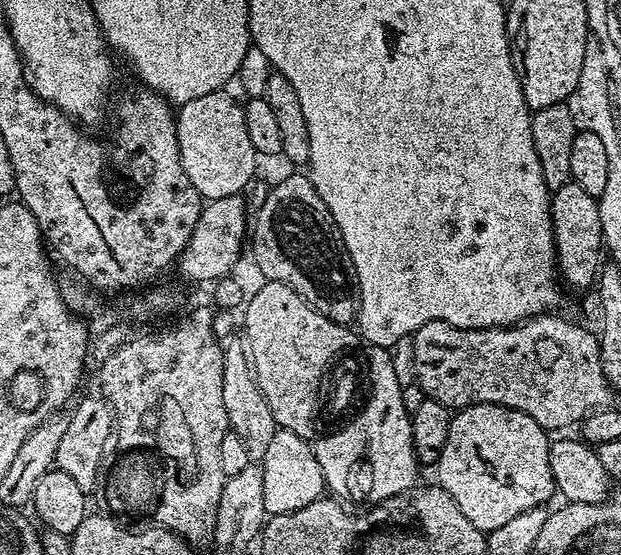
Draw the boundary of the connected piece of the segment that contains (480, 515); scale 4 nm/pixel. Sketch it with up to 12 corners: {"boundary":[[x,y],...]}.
{"boundary":[[493,403],[452,415],[435,482],[485,533],[556,491],[549,432]]}

